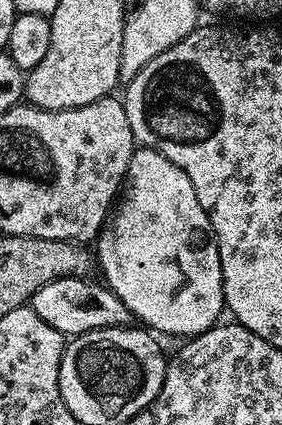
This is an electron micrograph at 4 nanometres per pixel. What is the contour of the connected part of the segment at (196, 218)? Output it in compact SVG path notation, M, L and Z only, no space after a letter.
M136 146L117 206L103 224L103 230L97 236L98 243L97 267L103 270L102 282L111 288L114 295L121 297L144 328L160 336L194 337L220 322L219 314L224 314L225 304L219 246L207 211L201 209L201 201L197 201L193 181L189 181L186 173L177 169L169 157L157 153L152 147Z

